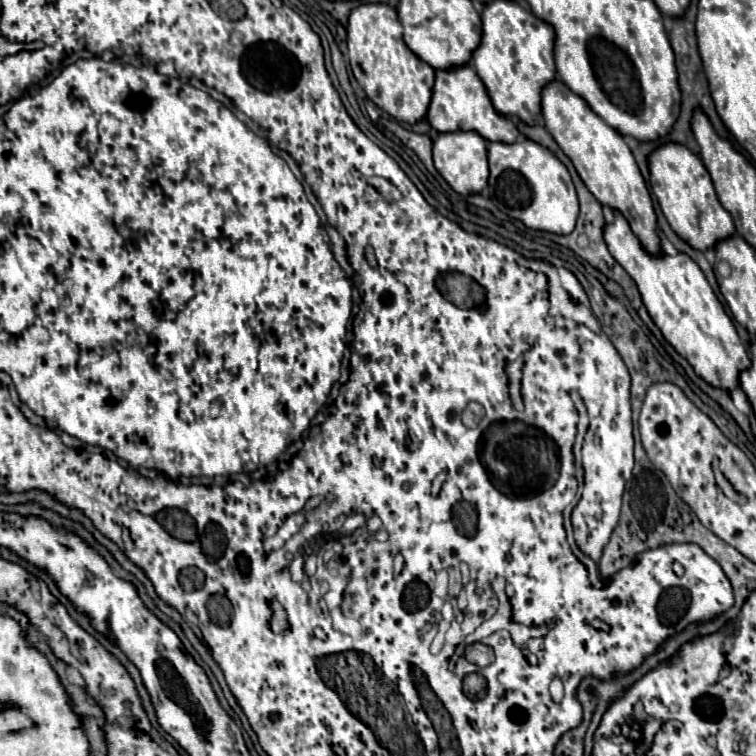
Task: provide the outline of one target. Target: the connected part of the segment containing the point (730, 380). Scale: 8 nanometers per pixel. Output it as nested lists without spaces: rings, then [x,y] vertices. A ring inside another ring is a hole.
[[[612,211],[614,221],[604,225],[604,243],[610,255],[628,271],[636,281],[642,301],[662,331],[666,341],[688,359],[694,371],[710,385],[722,387],[726,391],[738,385],[738,373],[750,365],[748,351],[742,345],[732,319],[726,315],[724,305],[720,305],[716,293],[712,291],[706,275],[698,263],[686,253],[660,253],[652,255],[644,249],[640,239],[632,233],[630,225],[620,211]]]

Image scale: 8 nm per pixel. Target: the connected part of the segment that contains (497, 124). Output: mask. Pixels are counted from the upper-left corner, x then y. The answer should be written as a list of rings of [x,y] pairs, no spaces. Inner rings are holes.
[[[458,65],[436,71],[436,81],[432,87],[432,99],[426,119],[438,133],[478,131],[488,141],[502,139],[504,143],[514,143],[514,139],[518,137],[516,123],[512,121],[512,117],[502,115],[494,109],[484,83],[478,79],[476,71],[470,65]]]

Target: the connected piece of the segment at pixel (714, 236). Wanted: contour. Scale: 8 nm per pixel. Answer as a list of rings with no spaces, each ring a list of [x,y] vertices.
[[[674,141],[660,145],[656,151],[648,155],[648,171],[650,171],[652,191],[670,227],[694,249],[706,251],[714,247],[718,239],[726,239],[726,235],[734,235],[734,221],[718,201],[710,173],[706,171],[700,157],[696,157],[686,145]]]

